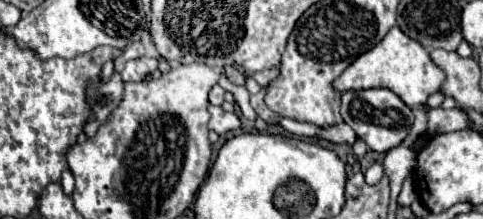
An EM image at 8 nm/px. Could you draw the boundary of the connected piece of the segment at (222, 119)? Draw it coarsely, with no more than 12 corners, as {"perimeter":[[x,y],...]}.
{"perimeter":[[208,107],[208,127],[218,135],[240,129],[236,113]]}

